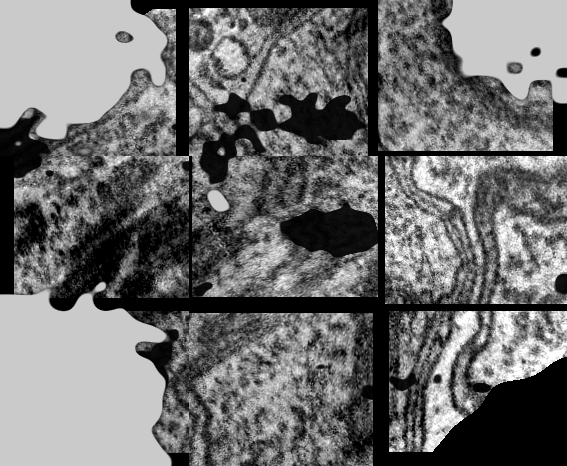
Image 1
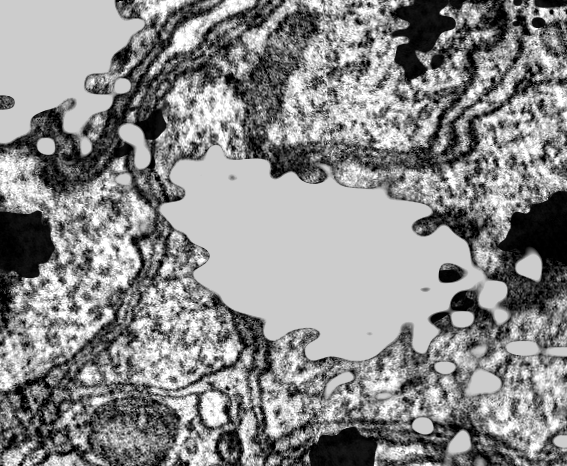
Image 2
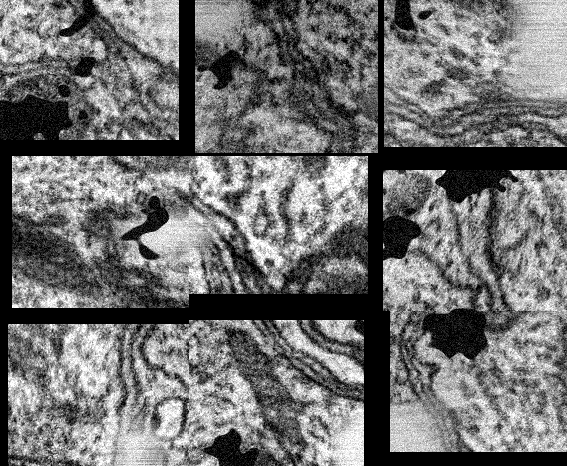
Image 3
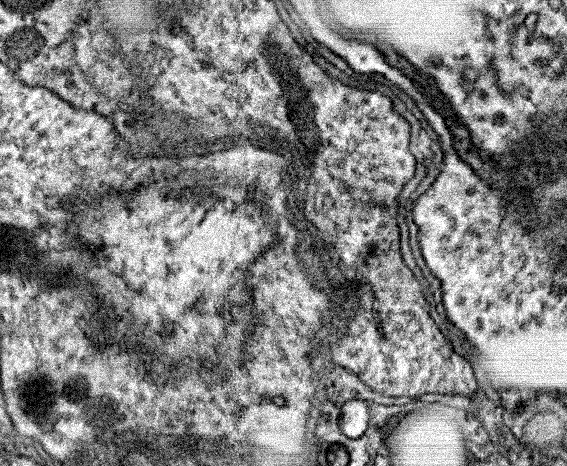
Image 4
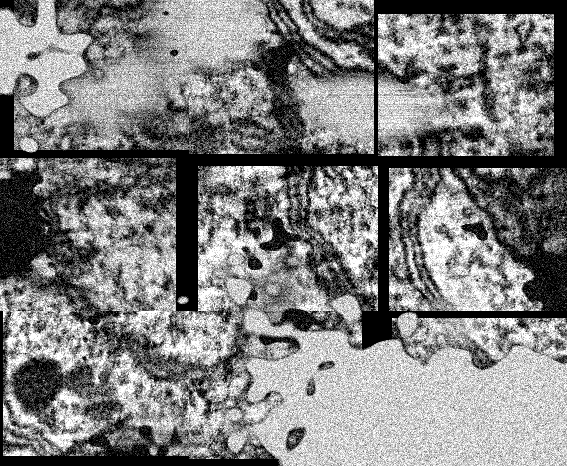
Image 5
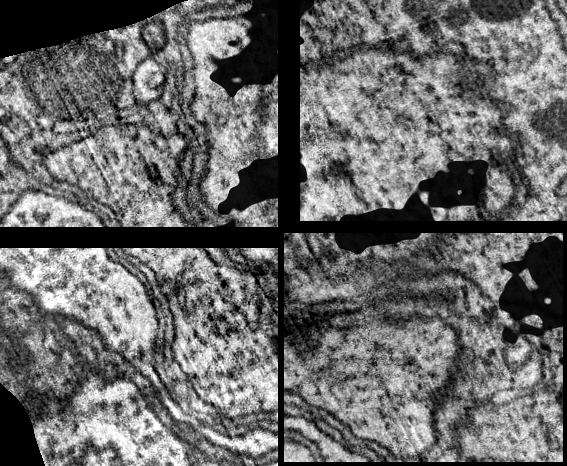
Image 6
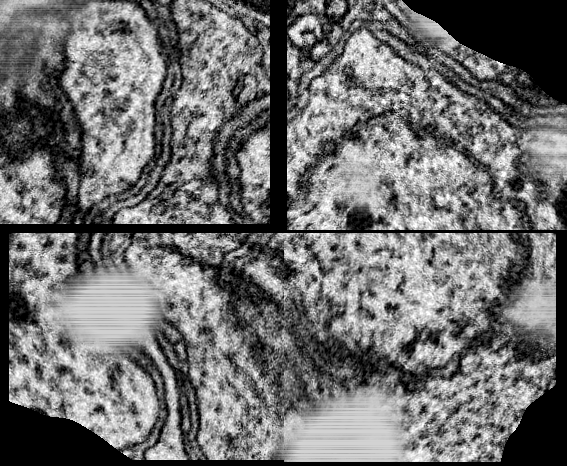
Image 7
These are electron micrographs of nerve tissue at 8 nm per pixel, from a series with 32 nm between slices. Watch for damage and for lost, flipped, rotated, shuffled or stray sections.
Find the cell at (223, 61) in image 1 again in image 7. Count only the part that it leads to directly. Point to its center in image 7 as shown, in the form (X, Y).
(304, 31)

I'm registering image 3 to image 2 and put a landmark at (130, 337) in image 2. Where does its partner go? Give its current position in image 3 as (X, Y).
(59, 7)

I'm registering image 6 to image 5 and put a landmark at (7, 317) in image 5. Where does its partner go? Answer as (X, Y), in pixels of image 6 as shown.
(557, 42)

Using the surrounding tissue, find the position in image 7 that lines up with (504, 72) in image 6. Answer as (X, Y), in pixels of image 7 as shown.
(528, 272)

